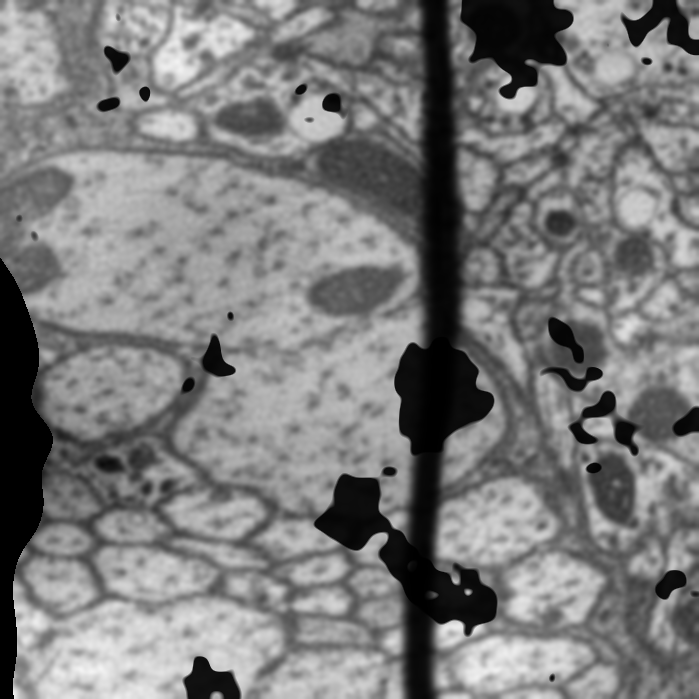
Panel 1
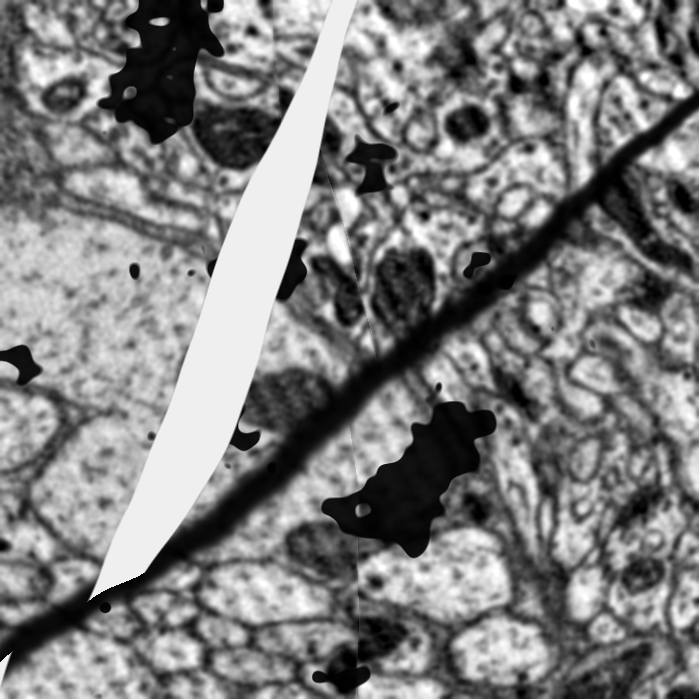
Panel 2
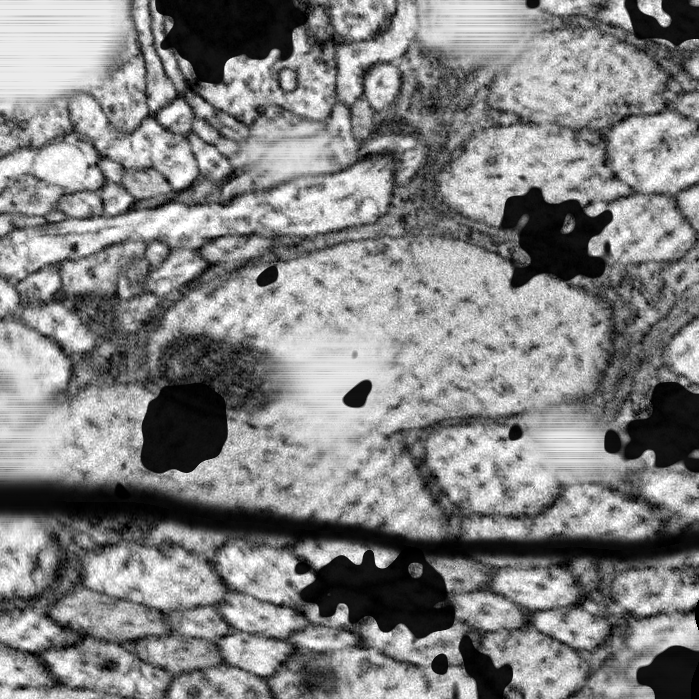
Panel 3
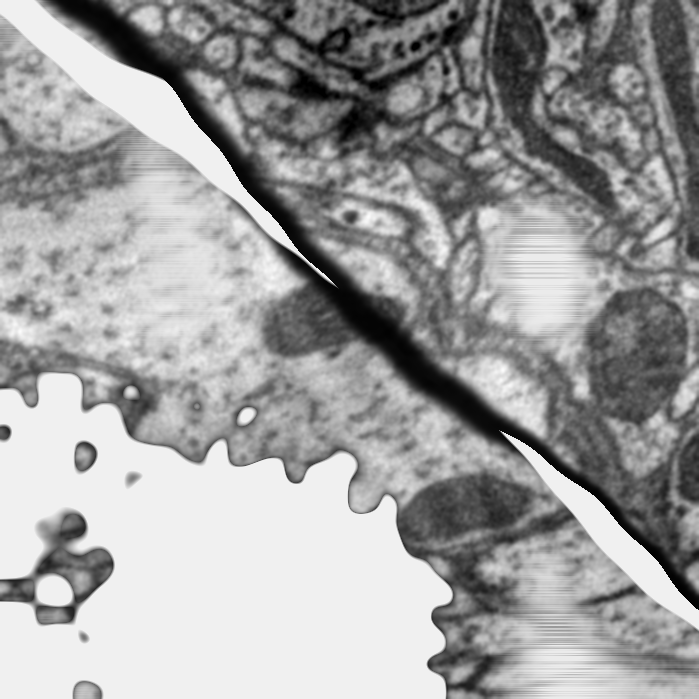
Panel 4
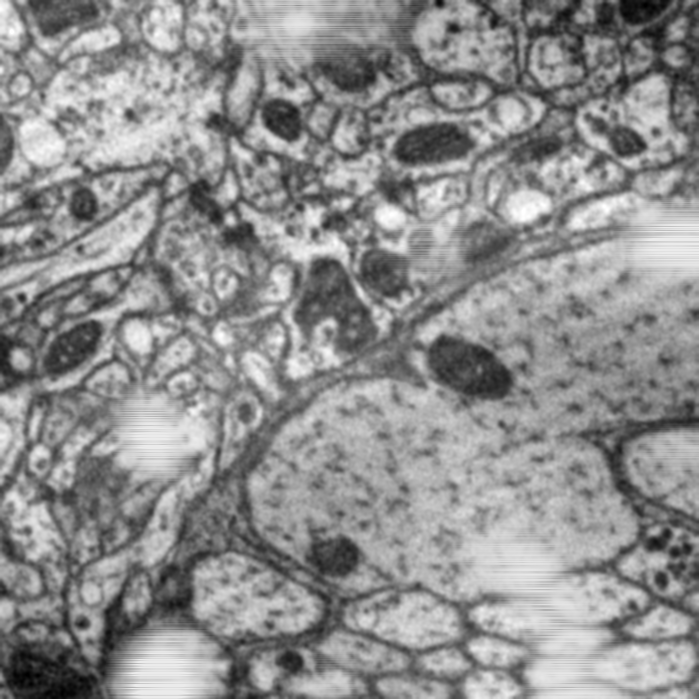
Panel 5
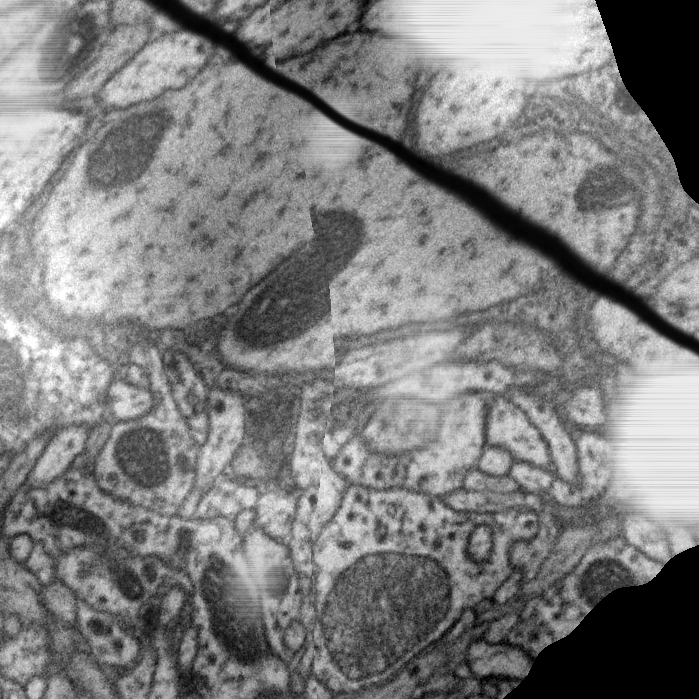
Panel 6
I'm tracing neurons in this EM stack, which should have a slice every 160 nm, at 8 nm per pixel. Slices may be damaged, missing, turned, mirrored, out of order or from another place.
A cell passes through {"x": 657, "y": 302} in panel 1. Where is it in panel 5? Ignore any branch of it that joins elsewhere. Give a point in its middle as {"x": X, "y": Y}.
{"x": 114, "y": 380}

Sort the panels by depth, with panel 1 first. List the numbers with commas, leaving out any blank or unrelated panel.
1, 5, 2, 6, 4, 3

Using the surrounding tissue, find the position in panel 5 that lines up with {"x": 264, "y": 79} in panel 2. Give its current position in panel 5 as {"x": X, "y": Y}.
{"x": 447, "y": 86}

